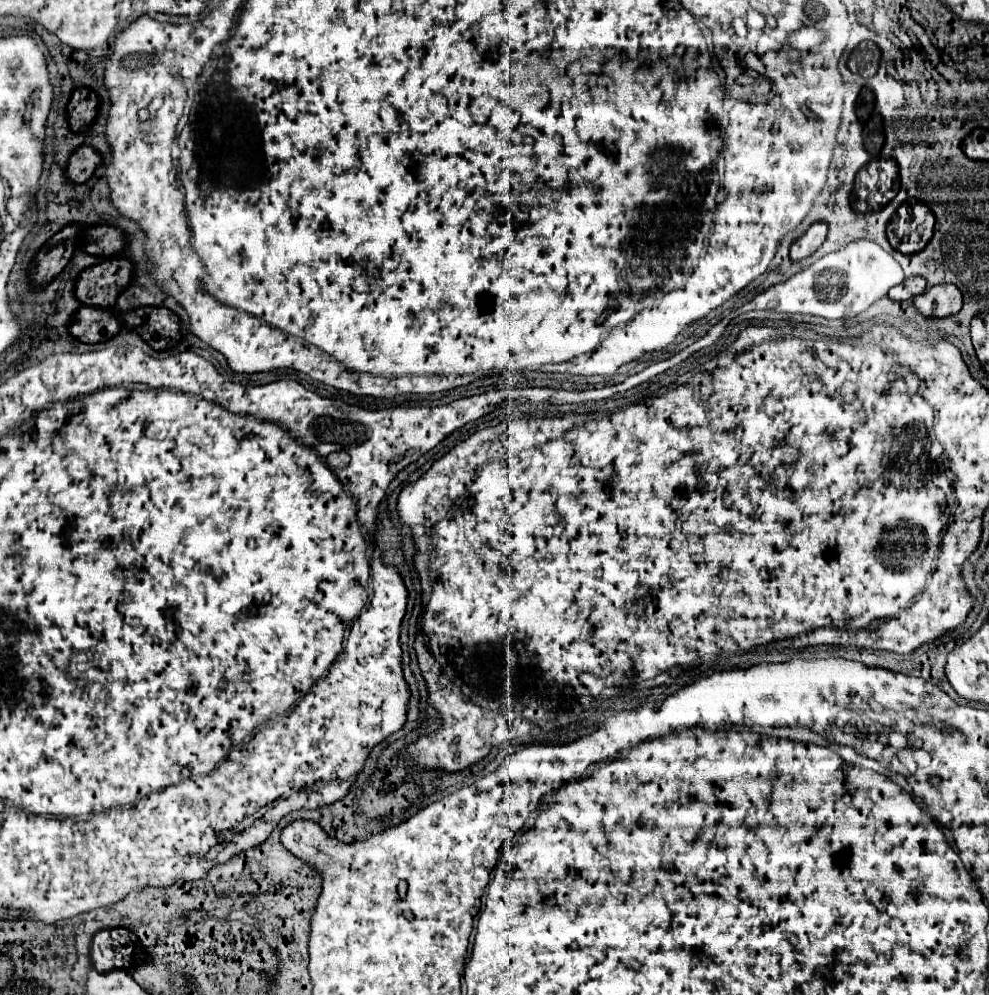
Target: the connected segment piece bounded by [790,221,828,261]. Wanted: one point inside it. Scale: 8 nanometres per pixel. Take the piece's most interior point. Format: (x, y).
(814, 236)

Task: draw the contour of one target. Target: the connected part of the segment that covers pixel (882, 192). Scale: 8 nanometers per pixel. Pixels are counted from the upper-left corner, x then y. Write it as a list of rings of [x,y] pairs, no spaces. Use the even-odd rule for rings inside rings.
[[[870,159],[856,175],[852,207],[856,211],[882,209],[900,189],[898,167],[892,159]]]

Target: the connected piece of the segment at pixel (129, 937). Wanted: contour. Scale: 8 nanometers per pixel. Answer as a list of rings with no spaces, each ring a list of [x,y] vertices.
[[[100,929],[90,941],[90,963],[100,973],[112,969],[126,969],[132,965],[136,945],[138,939],[128,929]]]

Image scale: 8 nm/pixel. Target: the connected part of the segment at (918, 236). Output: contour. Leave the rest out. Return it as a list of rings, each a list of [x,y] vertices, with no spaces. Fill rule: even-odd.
[[[904,201],[890,223],[886,225],[886,235],[890,245],[900,253],[918,253],[932,239],[934,231],[934,213],[932,209],[918,201]]]

